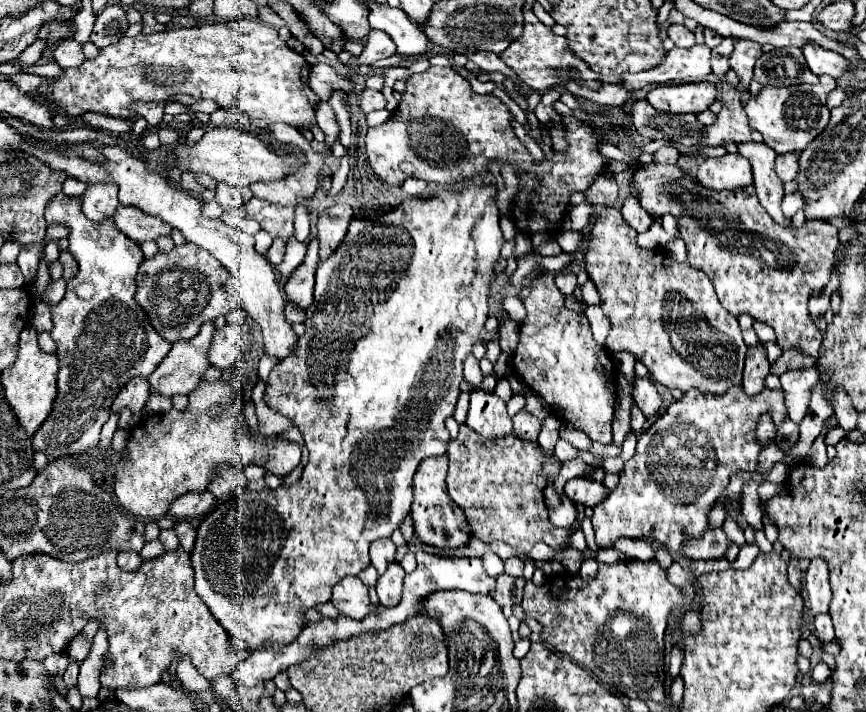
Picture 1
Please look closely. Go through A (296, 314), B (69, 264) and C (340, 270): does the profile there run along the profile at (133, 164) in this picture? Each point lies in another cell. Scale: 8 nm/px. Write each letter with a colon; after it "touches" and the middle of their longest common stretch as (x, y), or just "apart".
A: touches (285, 315)
B: apart
C: touches (294, 351)

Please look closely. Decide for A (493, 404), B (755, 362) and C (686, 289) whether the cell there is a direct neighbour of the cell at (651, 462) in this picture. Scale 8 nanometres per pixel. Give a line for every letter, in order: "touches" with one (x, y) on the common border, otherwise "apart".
A: apart
B: touches (748, 394)
C: touches (711, 394)

